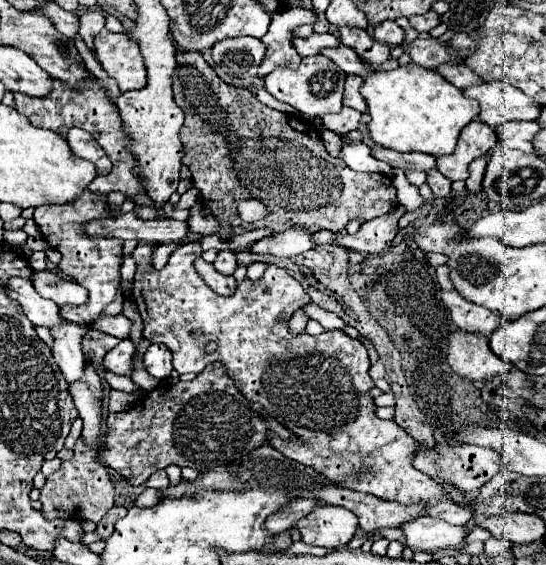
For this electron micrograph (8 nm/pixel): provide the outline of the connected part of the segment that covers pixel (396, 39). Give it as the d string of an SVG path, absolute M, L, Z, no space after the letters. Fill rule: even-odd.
M381 22L373 28L373 36L375 40L383 42L383 44L389 44L389 46L399 46L403 40L405 40L405 32L403 28L399 28L395 22Z

